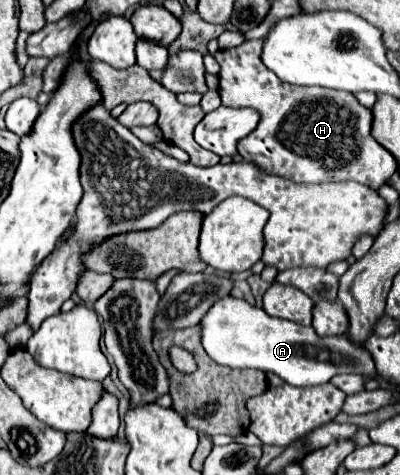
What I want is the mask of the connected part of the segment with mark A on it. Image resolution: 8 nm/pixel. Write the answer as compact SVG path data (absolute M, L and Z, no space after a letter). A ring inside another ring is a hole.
M232 294L216 300L200 320L200 338L206 354L228 368L254 368L272 372L292 386L316 386L336 374L354 372L366 380L376 376L370 352L354 346L348 336L320 338L314 328L300 326L292 320L268 316L262 308L248 304Z

